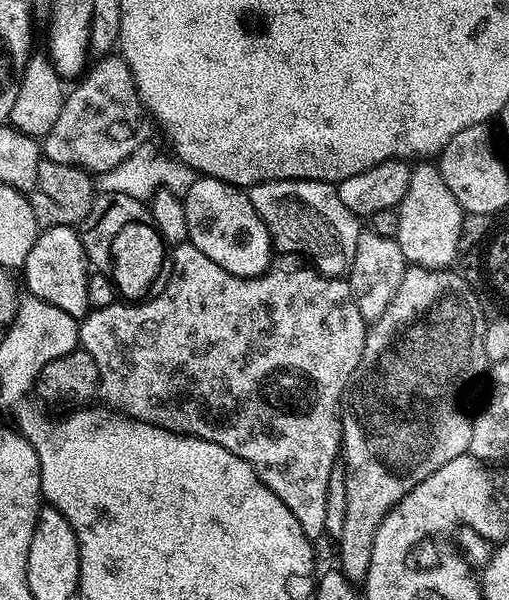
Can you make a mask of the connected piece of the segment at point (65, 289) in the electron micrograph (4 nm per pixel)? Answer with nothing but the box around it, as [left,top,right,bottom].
[22,227,90,320]

